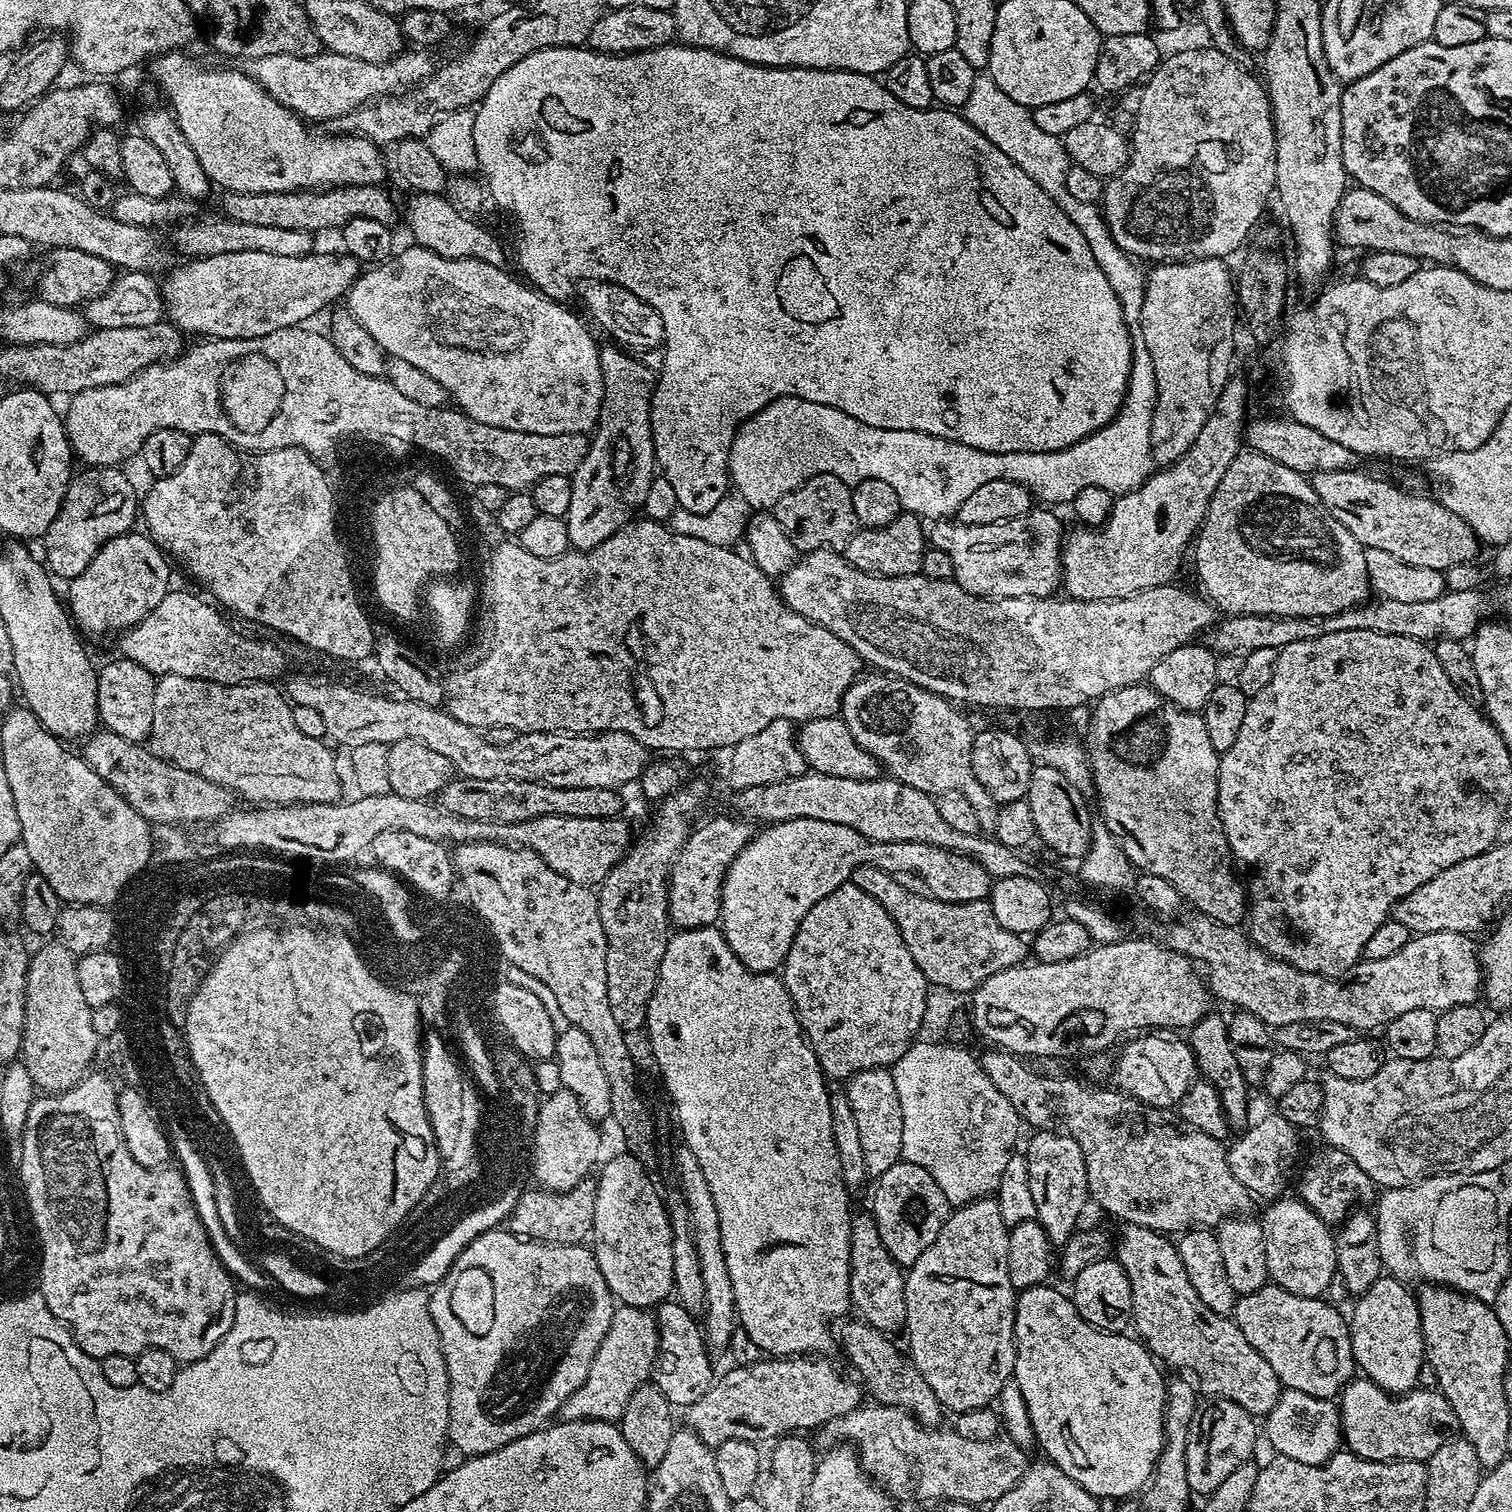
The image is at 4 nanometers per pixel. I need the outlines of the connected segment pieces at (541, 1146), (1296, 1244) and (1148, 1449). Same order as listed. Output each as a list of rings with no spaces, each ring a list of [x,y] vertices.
[[[561,1086],[552,1096],[543,1097],[530,1143],[530,1172],[534,1180],[536,1176],[535,1183],[549,1192],[565,1192],[578,1186],[578,1182],[585,1179],[591,1173],[588,1171],[592,1167],[595,1169],[601,1159],[600,1136],[596,1133],[596,1128],[597,1125],[586,1118],[578,1098],[574,1098],[574,1094],[570,1094],[568,1088]]]
[[[1298,1198],[1273,1199],[1258,1223],[1266,1242],[1268,1279],[1295,1296],[1323,1297],[1336,1275],[1336,1237],[1333,1229]]]
[[[1047,1283],[1039,1284],[1033,1288],[1025,1288],[1017,1295],[1016,1313],[1014,1314],[1014,1342],[1016,1343],[1016,1370],[1014,1373],[1014,1383],[1022,1390],[1022,1398],[1026,1398],[1026,1410],[1030,1414],[1032,1429],[1036,1435],[1035,1443],[1040,1444],[1040,1448],[1045,1457],[1057,1464],[1066,1474],[1082,1486],[1090,1495],[1099,1498],[1101,1501],[1120,1502],[1125,1498],[1132,1498],[1137,1495],[1151,1480],[1153,1472],[1156,1470],[1156,1459],[1164,1449],[1164,1402],[1166,1399],[1166,1379],[1161,1365],[1157,1363],[1151,1352],[1144,1347],[1139,1339],[1128,1334],[1118,1332],[1100,1332],[1094,1326],[1090,1326],[1080,1315],[1076,1313],[1076,1308],[1072,1305],[1071,1299],[1064,1296],[1056,1288],[1048,1288]]]

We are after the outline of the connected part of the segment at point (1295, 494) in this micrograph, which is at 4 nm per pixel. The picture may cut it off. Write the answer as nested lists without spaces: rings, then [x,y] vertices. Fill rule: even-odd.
[[[1251,450],[1241,451],[1239,456],[1230,462],[1230,470],[1222,474],[1222,482],[1218,482],[1218,490],[1214,490],[1214,498],[1210,498],[1208,512],[1204,515],[1204,522],[1194,540],[1194,552],[1196,548],[1196,576],[1200,579],[1203,595],[1211,600],[1213,605],[1221,613],[1228,616],[1297,616],[1298,618],[1318,618],[1338,614],[1342,610],[1357,608],[1365,603],[1370,596],[1368,575],[1366,574],[1366,558],[1364,557],[1364,545],[1357,542],[1354,534],[1338,522],[1322,506],[1318,494],[1312,489],[1312,481],[1305,473],[1290,470],[1290,466],[1282,466],[1282,462],[1274,462],[1262,454]]]

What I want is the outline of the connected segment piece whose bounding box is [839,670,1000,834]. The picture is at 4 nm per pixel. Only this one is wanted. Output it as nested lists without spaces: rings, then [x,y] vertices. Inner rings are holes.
[[[872,670],[869,673],[869,676],[861,675],[848,687],[840,703],[839,715],[846,722],[846,726],[850,726],[854,742],[873,756],[881,769],[886,770],[887,775],[893,780],[900,780],[906,786],[914,786],[914,790],[922,790],[929,794],[935,792],[962,794],[974,810],[977,829],[984,834],[995,833],[1000,805],[994,797],[986,794],[986,786],[982,786],[982,782],[978,782],[974,774],[972,765],[974,727],[972,728],[971,722],[959,712],[961,709],[953,701],[939,696],[937,692],[919,688],[909,680],[900,679],[899,676],[885,674],[879,670]]]

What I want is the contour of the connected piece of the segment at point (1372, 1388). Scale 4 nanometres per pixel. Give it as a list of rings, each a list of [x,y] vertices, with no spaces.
[[[1354,1378],[1345,1386],[1338,1397],[1340,1410],[1340,1431],[1347,1451],[1367,1460],[1419,1460],[1427,1462],[1442,1446],[1442,1442],[1457,1435],[1460,1423],[1446,1398],[1439,1390],[1417,1387],[1411,1392],[1393,1394],[1379,1388],[1367,1378]]]

